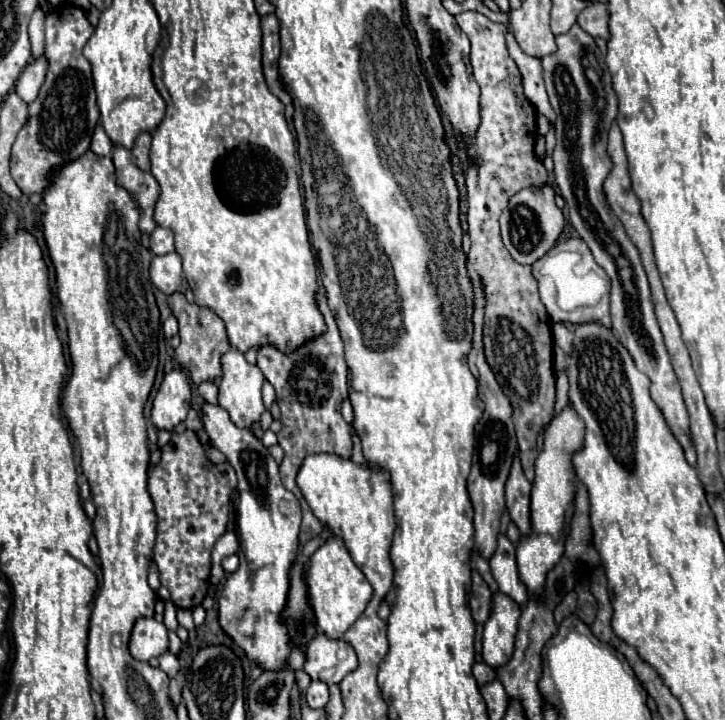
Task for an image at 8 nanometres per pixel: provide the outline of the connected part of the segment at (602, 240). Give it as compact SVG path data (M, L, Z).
M573 24L567 34L557 36L555 42L557 50L541 58L549 102L557 112L557 146L553 154L555 180L563 200L569 206L569 220L573 228L591 248L595 262L611 278L611 318L615 318L613 334L629 350L635 366L651 380L651 398L665 416L669 430L681 444L687 462L695 466L697 456L695 446L691 442L687 408L681 396L679 380L671 366L669 352L663 342L663 334L655 318L651 290L639 258L639 250L627 236L621 220L613 214L603 194L603 180L613 168L613 162L607 154L607 134L611 122L617 116L617 94L613 90L611 74L605 64L605 56L597 48L595 40L579 24Z

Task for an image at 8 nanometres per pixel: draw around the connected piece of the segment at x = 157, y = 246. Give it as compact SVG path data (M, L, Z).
M157 226L153 230L153 234L151 234L151 252L157 254L157 256L163 256L163 254L169 254L173 250L175 248L173 248L173 234L171 234L171 230Z

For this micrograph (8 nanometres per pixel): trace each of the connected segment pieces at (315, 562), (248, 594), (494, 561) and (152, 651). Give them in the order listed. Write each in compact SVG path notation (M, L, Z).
M329 536L327 542L311 556L311 564L307 570L307 584L309 584L311 604L317 616L317 626L329 638L341 638L373 598L373 586L367 582L365 574L355 566L347 546L337 536Z
M203 404L203 424L211 444L219 448L237 474L237 556L241 566L221 588L219 622L233 642L265 670L281 670L289 656L287 630L279 622L279 610L287 602L287 570L297 556L297 536L301 524L301 508L295 494L283 488L279 464L269 454L267 446L247 428L237 428L221 406Z
M499 536L499 546L489 564L491 564L491 574L499 584L499 590L503 590L503 594L511 594L511 598L515 598L515 602L523 606L529 598L527 598L527 590L523 590L523 584L519 582L515 546L511 544L509 538Z
M139 618L133 626L129 650L135 660L147 662L149 658L157 658L167 652L169 638L167 628L163 622L157 622L155 618Z

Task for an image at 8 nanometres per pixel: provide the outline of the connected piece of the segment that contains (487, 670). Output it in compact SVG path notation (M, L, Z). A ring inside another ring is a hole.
M477 662L477 664L473 666L473 676L475 676L477 684L483 686L483 684L495 680L495 670L493 670L489 664L485 664L485 662Z

